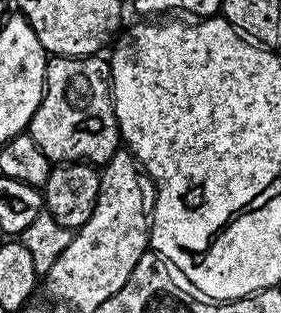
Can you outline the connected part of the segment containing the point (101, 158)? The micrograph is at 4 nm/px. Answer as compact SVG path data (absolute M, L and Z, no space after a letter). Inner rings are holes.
M99 55L54 56L47 65L43 100L37 105L37 113L33 113L29 134L52 164L107 163L121 147L115 100L111 98L108 60Z

